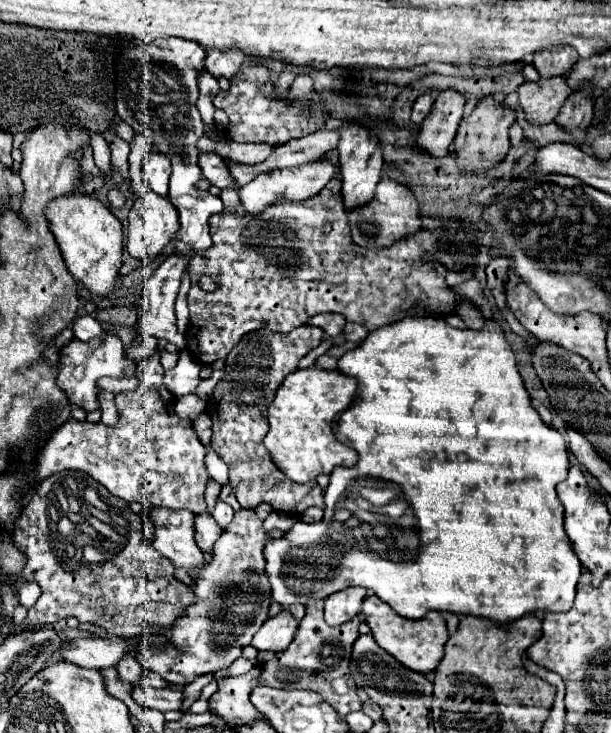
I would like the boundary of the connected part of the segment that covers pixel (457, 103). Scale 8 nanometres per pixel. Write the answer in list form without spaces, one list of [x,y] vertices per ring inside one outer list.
[[[454,90],[440,92],[428,118],[422,122],[416,146],[434,158],[446,156],[462,120],[464,104],[466,100],[462,94]]]

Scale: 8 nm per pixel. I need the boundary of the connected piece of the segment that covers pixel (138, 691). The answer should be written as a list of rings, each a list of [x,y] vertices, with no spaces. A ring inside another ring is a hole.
[[[134,686],[132,688],[132,698],[148,708],[148,710],[180,710],[182,708],[182,692],[180,690],[170,690],[170,688],[144,688],[144,686]]]

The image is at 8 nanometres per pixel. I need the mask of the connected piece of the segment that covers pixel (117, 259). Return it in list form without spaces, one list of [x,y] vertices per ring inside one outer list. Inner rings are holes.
[[[70,194],[50,200],[46,220],[58,242],[68,272],[80,278],[92,294],[108,296],[118,288],[118,270],[122,266],[122,224],[94,196]]]

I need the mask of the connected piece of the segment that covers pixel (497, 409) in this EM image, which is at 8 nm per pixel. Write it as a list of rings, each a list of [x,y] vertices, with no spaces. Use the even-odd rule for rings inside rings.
[[[404,318],[404,320],[400,320],[400,322],[394,322],[394,324],[390,324],[390,326],[382,326],[382,328],[378,328],[378,330],[374,330],[374,332],[370,332],[370,334],[368,334],[368,338],[366,338],[366,340],[364,340],[364,342],[362,342],[362,344],[360,344],[360,346],[358,346],[358,348],[354,348],[354,350],[350,350],[350,352],[346,352],[346,354],[344,354],[344,356],[342,356],[342,358],[340,358],[340,362],[338,362],[338,370],[340,370],[340,372],[344,372],[344,374],[348,374],[348,376],[354,376],[354,378],[356,378],[356,380],[358,380],[358,390],[360,390],[360,398],[358,398],[358,400],[356,400],[356,404],[352,404],[352,406],[350,406],[350,408],[348,408],[348,410],[346,410],[346,412],[342,412],[342,414],[340,414],[340,416],[338,416],[338,420],[334,420],[334,424],[332,424],[332,430],[334,430],[334,436],[336,436],[336,440],[338,440],[338,442],[342,442],[342,444],[346,444],[346,446],[350,446],[350,448],[354,448],[354,450],[356,450],[356,452],[358,452],[358,462],[356,462],[356,464],[354,464],[354,466],[350,466],[350,468],[334,468],[334,472],[332,472],[332,476],[330,476],[330,478],[332,478],[332,480],[330,480],[330,484],[328,484],[328,488],[326,488],[326,494],[324,494],[324,502],[326,502],[326,508],[324,508],[324,520],[322,520],[322,522],[316,522],[316,524],[306,524],[306,522],[302,522],[302,520],[298,520],[298,522],[296,522],[296,524],[294,524],[294,526],[292,526],[292,530],[290,530],[290,532],[286,532],[286,534],[284,534],[284,536],[282,536],[282,538],[280,538],[280,540],[270,540],[270,542],[268,542],[268,544],[266,544],[266,576],[268,576],[268,580],[270,580],[270,584],[272,584],[272,596],[274,596],[274,600],[276,600],[276,602],[278,602],[278,604],[282,604],[282,606],[284,606],[284,608],[288,608],[288,606],[290,606],[290,604],[294,604],[294,602],[304,602],[304,604],[306,604],[306,602],[308,602],[308,600],[316,600],[316,598],[328,598],[328,596],[330,596],[330,594],[334,594],[334,592],[340,592],[340,590],[344,590],[344,588],[348,588],[348,586],[362,586],[362,588],[368,588],[368,590],[372,590],[372,592],[374,592],[374,594],[376,594],[376,596],[378,596],[378,598],[380,598],[380,600],[382,600],[382,602],[386,602],[386,604],[388,604],[388,606],[390,606],[390,608],[392,608],[392,610],[394,610],[394,612],[396,612],[396,614],[398,614],[398,616],[402,616],[402,618],[408,618],[408,620],[420,620],[420,618],[422,618],[422,616],[426,616],[426,612],[430,612],[430,610],[438,610],[438,612],[442,612],[442,610],[444,610],[444,612],[452,612],[452,614],[468,614],[468,616],[478,616],[478,618],[486,618],[486,620],[490,620],[490,622],[494,622],[494,624],[510,624],[510,622],[512,622],[512,620],[514,620],[514,618],[516,618],[516,620],[518,620],[518,618],[522,618],[522,616],[526,616],[526,614],[538,614],[538,612],[566,612],[566,610],[570,610],[570,608],[572,608],[572,602],[574,602],[574,596],[576,596],[576,584],[578,584],[578,578],[580,578],[580,574],[582,574],[582,564],[580,564],[580,560],[578,560],[578,558],[576,558],[576,556],[574,556],[574,550],[572,550],[572,544],[570,544],[570,540],[568,540],[568,536],[566,536],[566,530],[564,530],[564,524],[562,524],[562,520],[564,520],[564,512],[562,512],[562,504],[560,504],[560,500],[558,500],[558,496],[556,496],[556,484],[558,484],[558,482],[562,482],[562,480],[566,480],[566,476],[568,476],[568,466],[570,466],[570,462],[568,462],[568,452],[566,452],[566,442],[564,442],[564,438],[562,438],[562,434],[558,434],[558,432],[556,432],[556,430],[554,430],[554,428],[548,428],[548,426],[546,426],[546,424],[544,424],[544,422],[542,422],[542,420],[540,420],[540,416],[538,416],[538,412],[536,412],[536,410],[534,410],[534,408],[532,408],[532,404],[530,404],[530,396],[528,396],[528,392],[526,392],[526,388],[524,388],[524,382],[522,382],[522,376],[520,376],[520,372],[518,372],[518,366],[516,366],[516,356],[514,356],[514,352],[512,352],[512,348],[510,348],[510,346],[508,346],[508,342],[506,342],[506,338],[504,338],[504,330],[502,330],[502,326],[500,326],[500,322],[494,322],[494,320],[486,320],[486,328],[482,328],[482,330],[468,330],[468,328],[466,328],[466,330],[456,330],[456,328],[452,328],[452,326],[448,326],[448,324],[446,324],[446,320],[444,320],[444,318]],[[364,476],[368,476],[368,478],[374,478],[374,480],[386,480],[386,482],[394,482],[394,484],[396,484],[396,486],[398,486],[398,488],[400,488],[400,490],[402,490],[402,498],[404,498],[404,500],[406,500],[406,502],[408,502],[408,504],[410,504],[410,508],[412,508],[412,522],[410,522],[410,520],[406,520],[406,518],[402,518],[402,524],[400,524],[400,526],[398,526],[398,528],[402,528],[402,530],[396,530],[396,556],[378,556],[378,552],[366,552],[366,550],[358,550],[358,548],[354,548],[354,550],[350,550],[350,552],[348,552],[348,554],[350,554],[350,556],[344,556],[344,554],[346,554],[346,548],[344,548],[344,546],[340,546],[340,548],[338,548],[338,542],[334,542],[334,538],[332,538],[332,532],[330,532],[330,530],[332,530],[332,524],[334,524],[334,512],[336,512],[336,510],[338,510],[338,504],[340,504],[340,502],[342,502],[342,500],[346,500],[346,492],[348,492],[348,486],[350,486],[350,484],[352,484],[352,482],[354,482],[354,480],[358,480],[358,478],[364,478]],[[314,544],[322,544],[322,546],[324,546],[324,550],[326,550],[326,548],[330,548],[330,546],[332,546],[332,548],[338,548],[338,556],[336,556],[336,558],[332,558],[332,560],[330,560],[330,556],[332,556],[332,554],[330,554],[330,552],[328,552],[328,554],[326,554],[326,552],[324,552],[324,556],[328,556],[328,558],[326,558],[326,560],[328,560],[328,562],[326,562],[326,564],[328,564],[328,566],[336,566],[336,568],[332,568],[332,572],[334,572],[334,574],[332,574],[332,576],[328,576],[328,578],[324,578],[324,576],[314,576],[314,574],[310,574],[310,572],[312,572],[312,566],[314,566],[314,568],[322,568],[322,558],[314,558],[314,564],[312,564],[312,562],[308,562],[308,558],[304,558],[304,556],[292,556],[292,550],[294,550],[294,548],[310,548],[310,546],[314,546]]]

